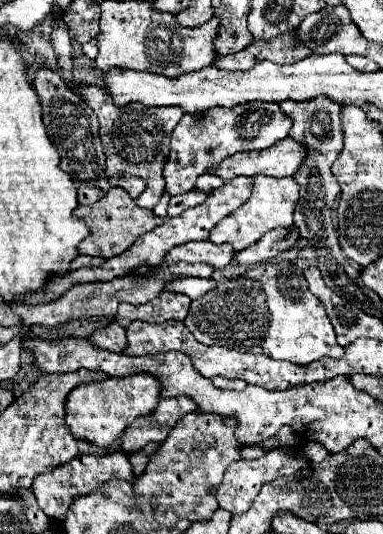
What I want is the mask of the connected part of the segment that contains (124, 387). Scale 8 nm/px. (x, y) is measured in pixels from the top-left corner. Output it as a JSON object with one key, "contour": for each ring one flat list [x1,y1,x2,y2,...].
{"contour":[[136,373,136,375,128,375,128,377,108,377,106,381,80,385,70,391,70,395,66,399,66,425,70,427,70,431,76,439,86,439,98,447,110,447,118,439,118,435,136,417,148,417,148,413,152,413,152,409,156,409,158,401,160,401,160,381,156,381,156,377,152,377,148,373]]}

